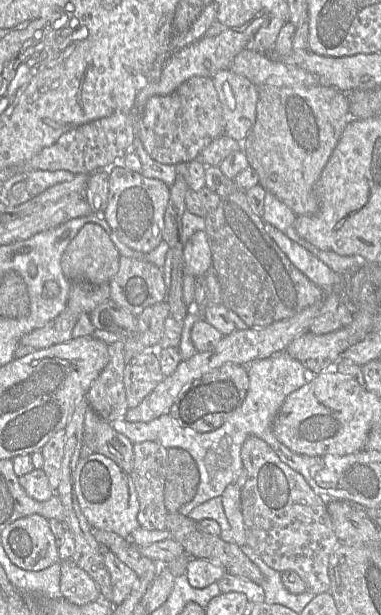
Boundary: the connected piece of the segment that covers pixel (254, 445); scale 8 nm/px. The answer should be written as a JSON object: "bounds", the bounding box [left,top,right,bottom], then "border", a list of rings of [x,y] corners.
{"bounds":[241,436,340,595],"border":[[[249,436],[244,441],[241,459],[243,468],[247,471],[247,479],[241,489],[246,545],[272,569],[278,572],[295,571],[303,580],[306,590],[314,595],[329,592],[329,559],[340,542],[333,530],[327,501],[313,491],[300,473],[284,463],[265,441],[256,436]]]}

